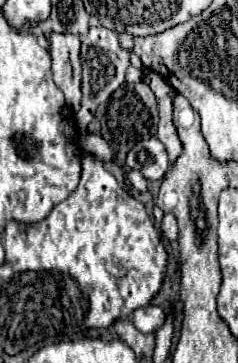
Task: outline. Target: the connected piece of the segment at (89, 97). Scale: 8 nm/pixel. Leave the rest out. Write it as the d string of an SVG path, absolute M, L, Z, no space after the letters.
M90 27L90 33L82 41L80 59L82 59L82 101L76 113L76 121L80 127L86 127L94 119L96 109L104 101L108 101L108 97L124 83L124 73L126 67L130 65L130 55L120 47L114 31L106 27Z

